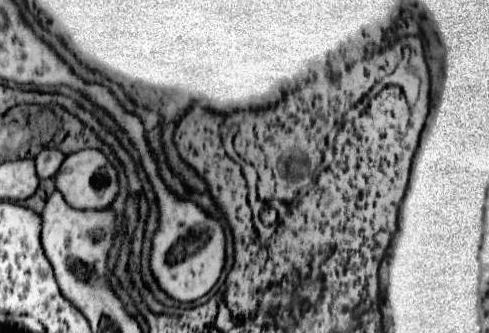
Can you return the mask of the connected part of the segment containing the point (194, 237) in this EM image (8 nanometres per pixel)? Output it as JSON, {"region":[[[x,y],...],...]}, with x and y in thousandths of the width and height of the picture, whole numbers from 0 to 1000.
{"region":[[[346,571],[346,589],[329,601],[329,679],[317,703],[313,727],[313,769],[309,769],[309,811],[329,853],[329,865],[354,889],[366,907],[395,907],[411,889],[419,889],[448,841],[456,799],[460,799],[460,685],[452,661],[423,631],[415,631],[407,613],[366,595]]]}

